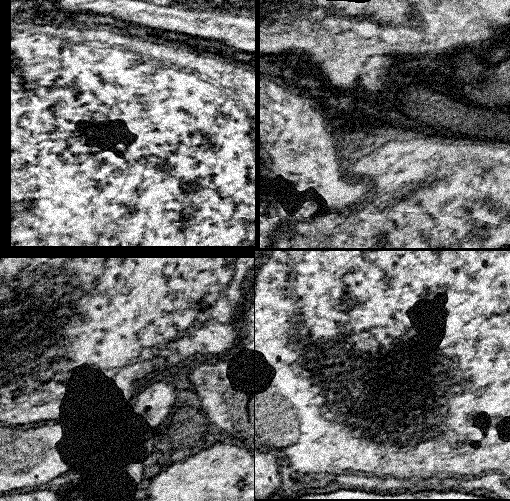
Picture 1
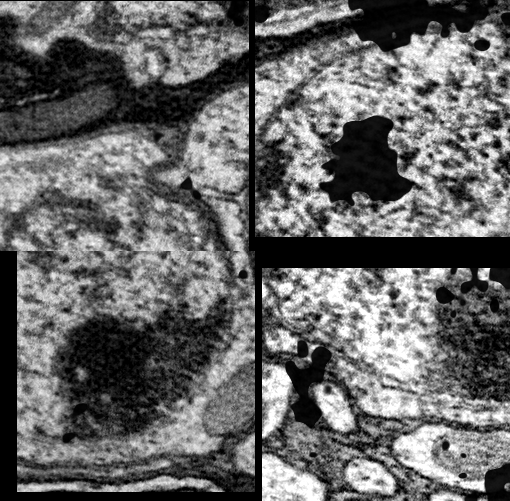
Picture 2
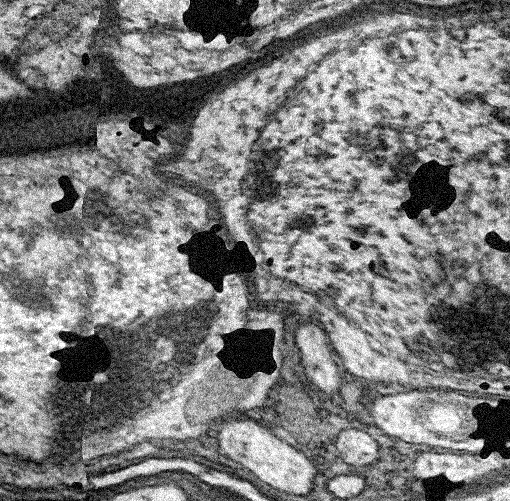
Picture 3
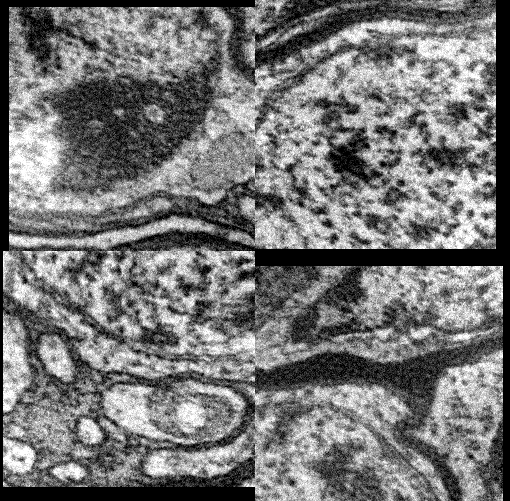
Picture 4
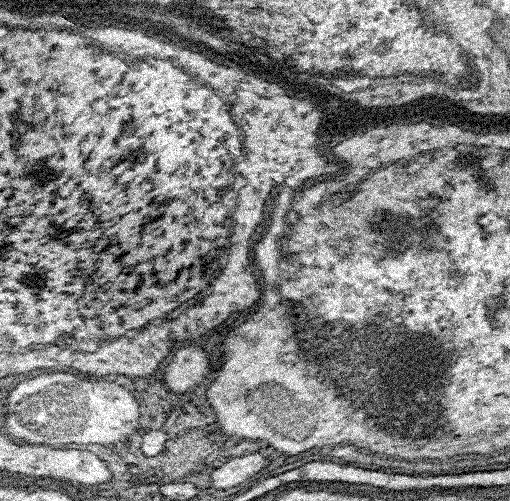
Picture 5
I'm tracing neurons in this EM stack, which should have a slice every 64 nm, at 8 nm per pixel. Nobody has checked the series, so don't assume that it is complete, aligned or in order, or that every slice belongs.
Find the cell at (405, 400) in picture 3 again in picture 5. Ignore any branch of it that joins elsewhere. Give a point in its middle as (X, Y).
(61, 408)

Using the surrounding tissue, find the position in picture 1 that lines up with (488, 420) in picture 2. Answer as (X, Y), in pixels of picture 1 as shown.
(6, 414)

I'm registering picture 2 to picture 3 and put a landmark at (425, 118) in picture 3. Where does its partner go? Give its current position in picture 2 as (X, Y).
(424, 119)

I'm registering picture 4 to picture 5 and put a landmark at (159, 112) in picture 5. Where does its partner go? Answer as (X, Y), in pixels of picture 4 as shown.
(320, 119)

